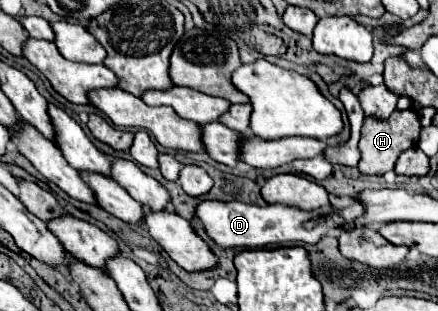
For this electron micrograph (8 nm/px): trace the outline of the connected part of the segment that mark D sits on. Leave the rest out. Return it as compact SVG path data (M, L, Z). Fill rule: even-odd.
M203 201L197 207L197 219L205 225L207 233L213 237L213 241L221 247L239 247L239 249L257 249L257 247L265 247L265 245L279 245L279 243L295 243L295 241L303 241L303 243L319 243L321 237L325 237L331 229L339 229L345 223L353 223L355 217L359 217L363 213L363 207L359 203L349 205L341 211L341 215L337 213L337 207L329 205L323 209L313 209L313 211L303 211L299 207L287 207L287 205L249 205L249 203L241 203L241 201L229 201L229 203L221 203L221 201ZM313 221L315 225L311 229L305 227L305 223Z

